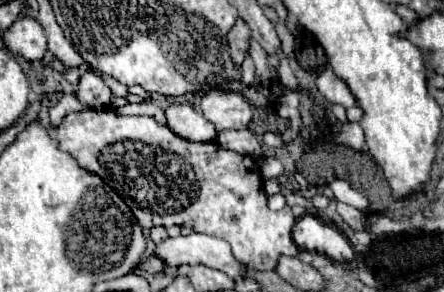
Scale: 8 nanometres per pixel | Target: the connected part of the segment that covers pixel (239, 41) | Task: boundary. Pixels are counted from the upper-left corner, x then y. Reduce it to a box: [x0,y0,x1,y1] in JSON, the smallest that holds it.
[227,20,251,66]

